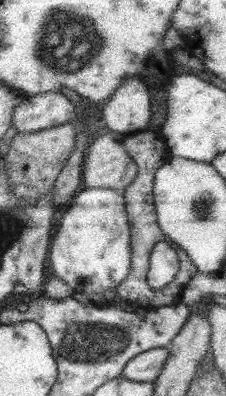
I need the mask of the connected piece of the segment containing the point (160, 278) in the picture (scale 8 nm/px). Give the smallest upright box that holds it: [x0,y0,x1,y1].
[146,242,178,290]

